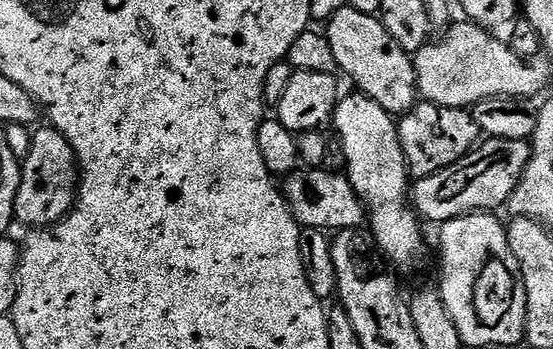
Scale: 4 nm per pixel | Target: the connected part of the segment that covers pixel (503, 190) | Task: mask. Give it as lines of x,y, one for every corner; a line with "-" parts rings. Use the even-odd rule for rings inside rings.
488,138
450,168
442,168
434,176
415,179
410,190
411,205
425,223
435,224
449,222
463,214
499,211
499,206
509,205
511,194
530,164
531,154
531,141

